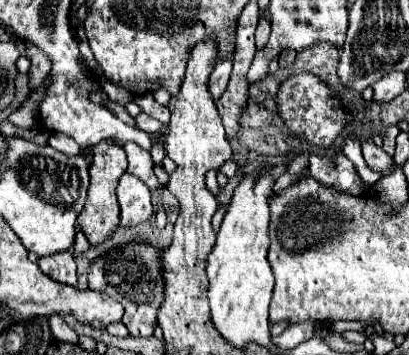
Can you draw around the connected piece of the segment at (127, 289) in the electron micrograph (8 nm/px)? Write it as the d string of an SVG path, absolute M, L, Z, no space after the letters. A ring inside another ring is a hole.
M133 242L129 246L113 248L111 252L91 260L87 272L89 288L103 292L123 304L125 308L123 324L129 328L131 336L153 336L153 330L157 326L157 312L165 300L163 292L165 282L163 282L163 264L161 264L161 254L165 250L161 246L151 246L145 242ZM129 246L133 246L133 250Z

